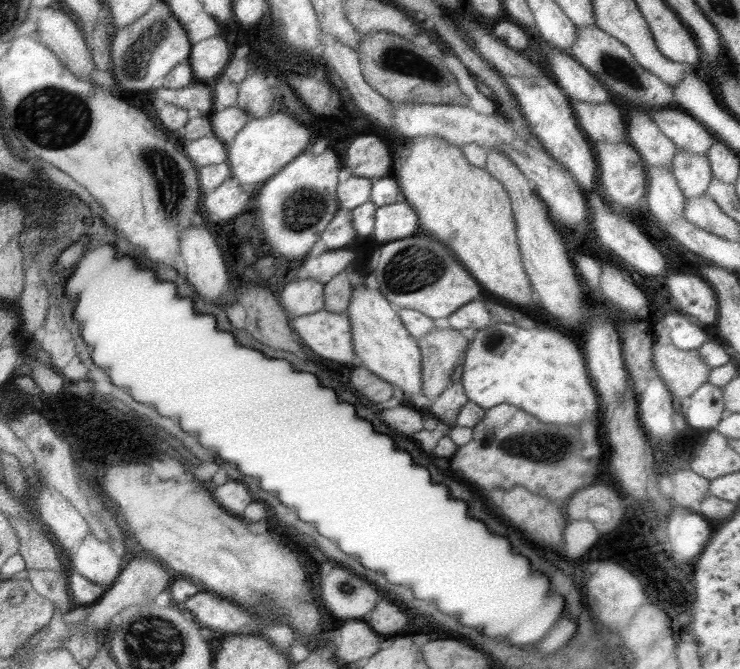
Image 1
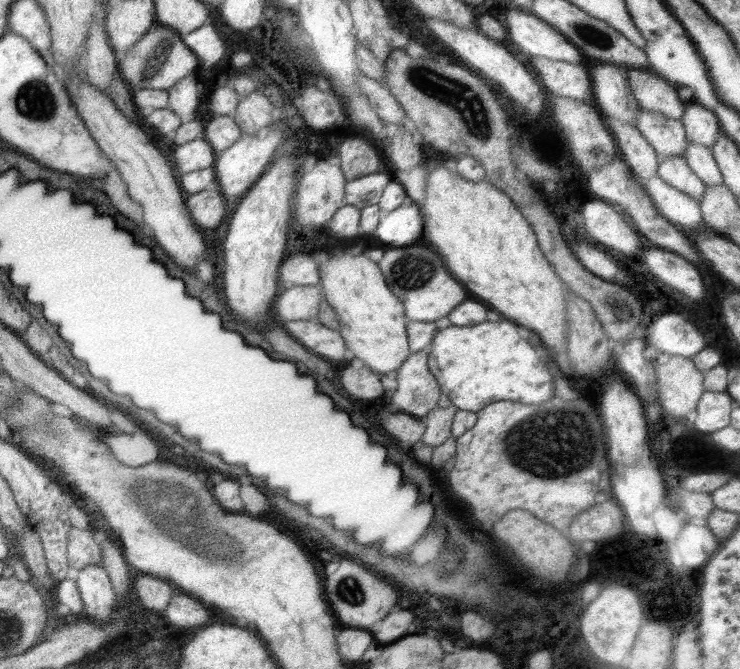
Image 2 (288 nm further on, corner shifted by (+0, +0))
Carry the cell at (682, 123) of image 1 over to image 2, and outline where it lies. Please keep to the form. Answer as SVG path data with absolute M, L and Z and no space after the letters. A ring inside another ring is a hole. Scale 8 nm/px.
M629 68L627 76L629 76L633 98L639 102L639 108L643 112L651 112L681 122L687 102L681 102L677 98L675 86L671 86L667 80L647 70Z

